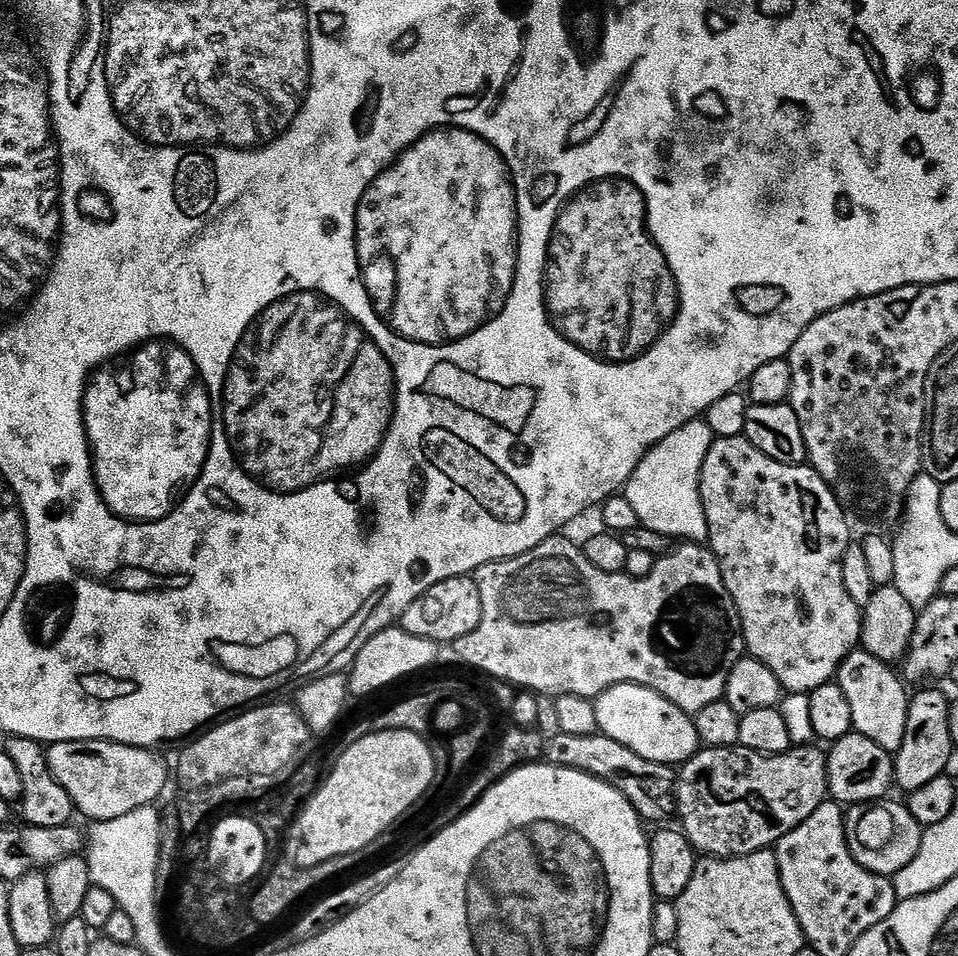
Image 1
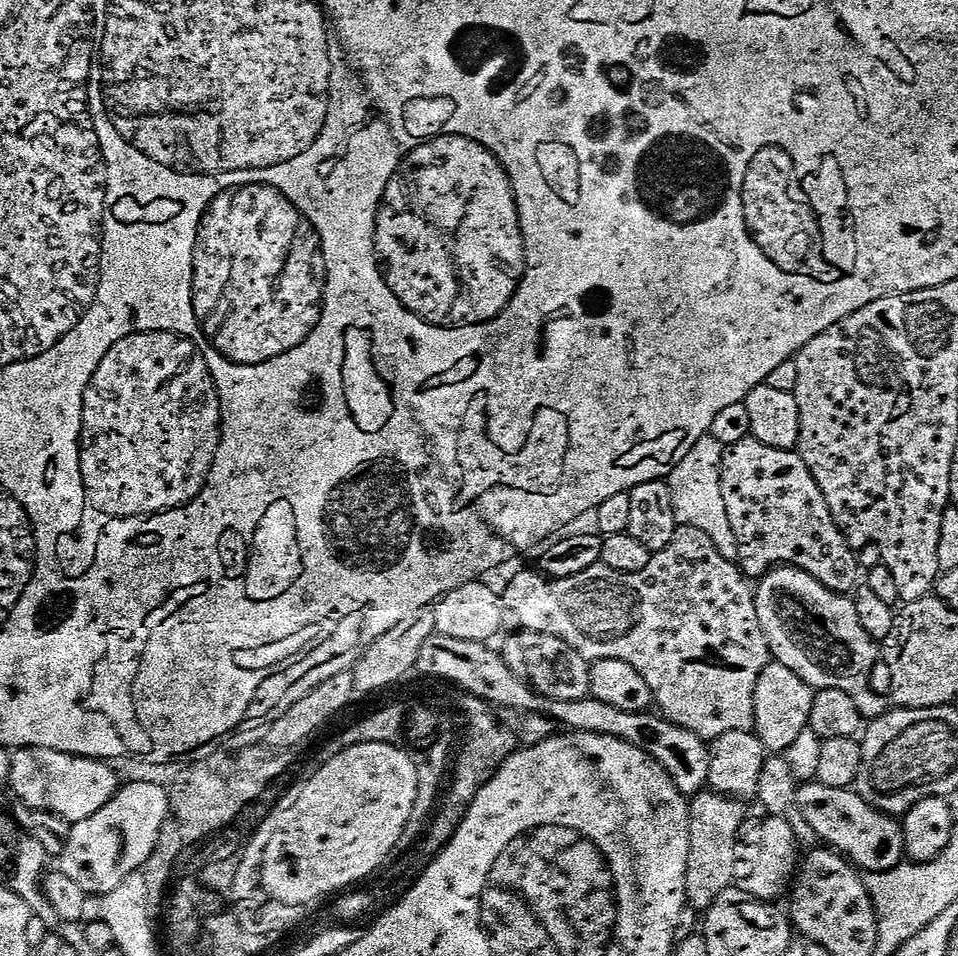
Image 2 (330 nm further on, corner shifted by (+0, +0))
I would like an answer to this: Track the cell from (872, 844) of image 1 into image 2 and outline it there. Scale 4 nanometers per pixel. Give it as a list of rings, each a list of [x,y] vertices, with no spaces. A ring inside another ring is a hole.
[[[804,782],[796,789],[794,807],[801,812],[816,837],[851,861],[861,873],[888,872],[905,859],[901,821],[870,807],[854,790]]]

